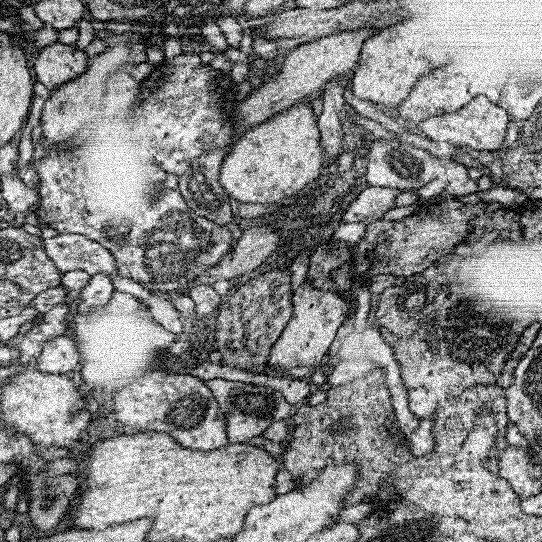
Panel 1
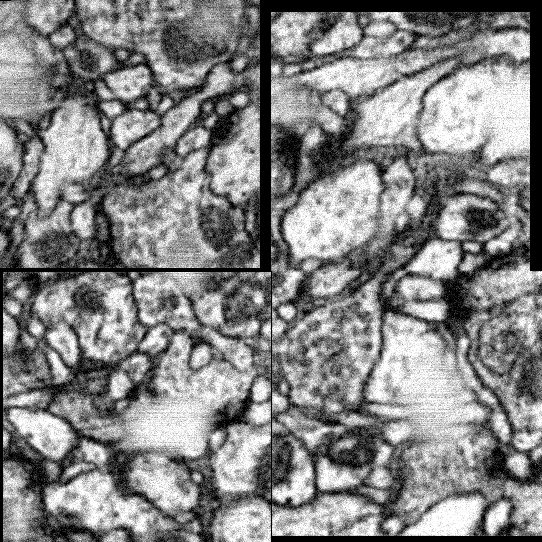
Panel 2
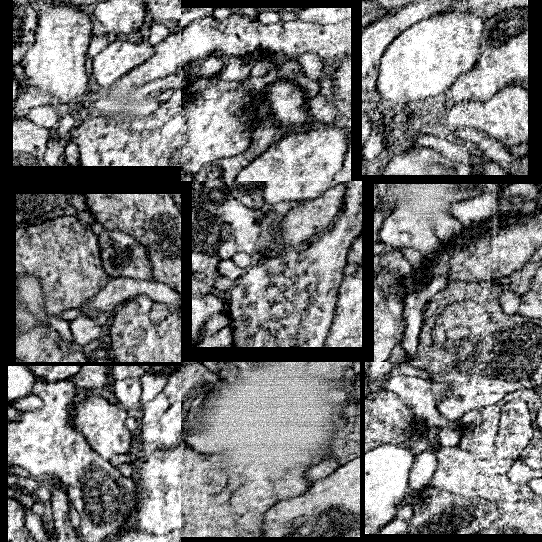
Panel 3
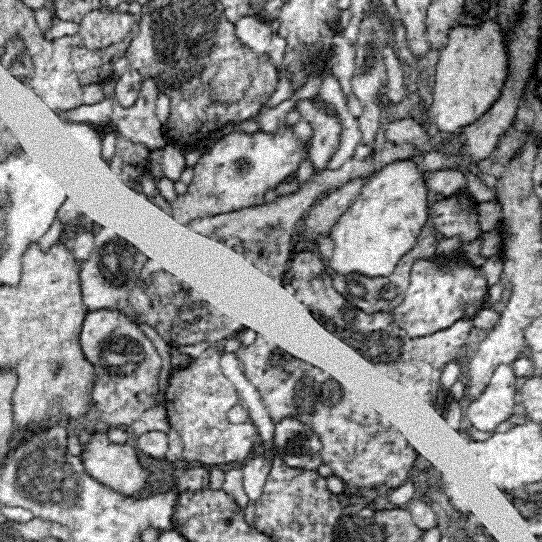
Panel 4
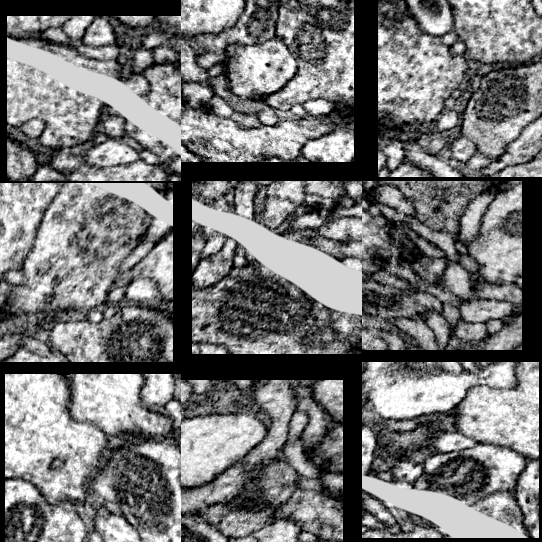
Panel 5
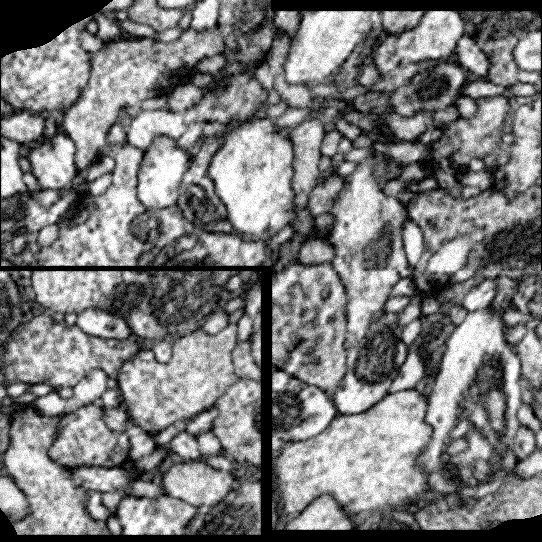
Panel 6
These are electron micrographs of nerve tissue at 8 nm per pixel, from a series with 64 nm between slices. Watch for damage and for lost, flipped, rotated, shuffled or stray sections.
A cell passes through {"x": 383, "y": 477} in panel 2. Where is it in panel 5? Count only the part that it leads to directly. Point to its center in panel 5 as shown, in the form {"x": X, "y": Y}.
{"x": 446, "y": 441}

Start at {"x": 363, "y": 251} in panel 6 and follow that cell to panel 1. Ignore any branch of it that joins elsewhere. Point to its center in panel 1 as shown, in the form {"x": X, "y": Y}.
{"x": 312, "y": 328}

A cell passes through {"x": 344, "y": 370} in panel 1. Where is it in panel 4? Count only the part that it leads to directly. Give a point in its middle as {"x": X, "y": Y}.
{"x": 139, "y": 122}

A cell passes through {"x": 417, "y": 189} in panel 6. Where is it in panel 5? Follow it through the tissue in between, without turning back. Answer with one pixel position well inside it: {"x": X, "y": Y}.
{"x": 443, "y": 240}

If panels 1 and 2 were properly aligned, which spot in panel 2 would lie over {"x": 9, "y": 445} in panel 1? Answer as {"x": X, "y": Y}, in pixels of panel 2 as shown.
{"x": 126, "y": 510}

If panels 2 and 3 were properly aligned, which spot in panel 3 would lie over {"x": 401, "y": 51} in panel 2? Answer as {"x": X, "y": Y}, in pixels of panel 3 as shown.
{"x": 374, "y": 0}

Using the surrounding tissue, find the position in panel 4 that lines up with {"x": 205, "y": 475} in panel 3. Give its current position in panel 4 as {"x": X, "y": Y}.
{"x": 59, "y": 343}

